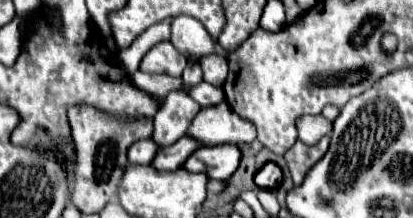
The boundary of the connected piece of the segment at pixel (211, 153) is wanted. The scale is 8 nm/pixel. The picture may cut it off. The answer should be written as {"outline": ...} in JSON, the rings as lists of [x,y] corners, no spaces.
{"outline":[[[233,144],[201,146],[183,164],[189,172],[203,172],[209,180],[227,180],[237,170],[241,152]]]}

